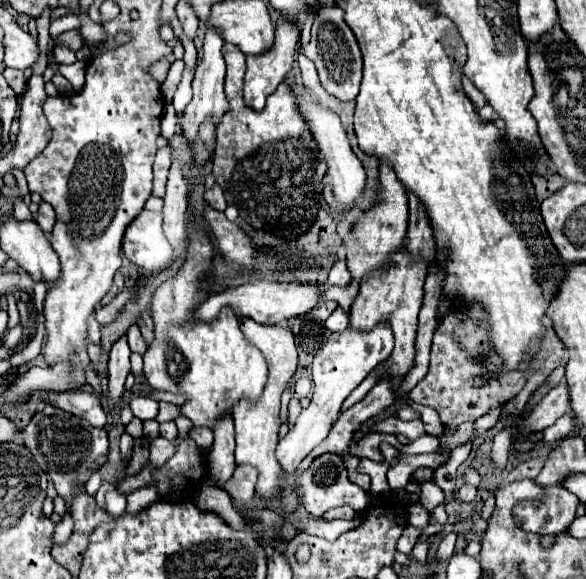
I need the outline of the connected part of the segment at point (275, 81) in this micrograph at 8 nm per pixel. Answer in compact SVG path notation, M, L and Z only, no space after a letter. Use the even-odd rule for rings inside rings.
M280 18L276 24L276 36L274 36L274 44L270 50L258 54L258 56L246 56L246 80L244 80L244 100L250 108L254 108L256 112L260 112L266 104L266 98L278 88L278 84L286 78L286 74L290 72L294 58L296 58L296 44L300 40L300 28L298 24Z

